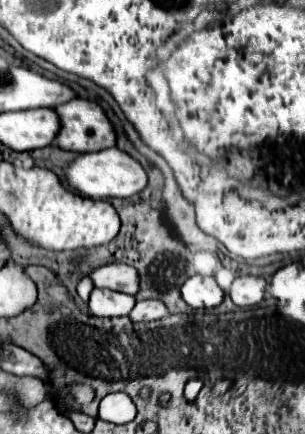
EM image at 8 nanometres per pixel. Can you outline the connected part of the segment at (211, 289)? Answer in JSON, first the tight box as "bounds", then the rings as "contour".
{"bounds":[180,275,224,309],"contour":[[[194,275],[194,277],[190,277],[190,279],[182,285],[180,295],[182,295],[184,303],[190,305],[192,309],[210,309],[210,307],[220,305],[224,293],[222,293],[222,289],[216,285],[214,277]]]}

